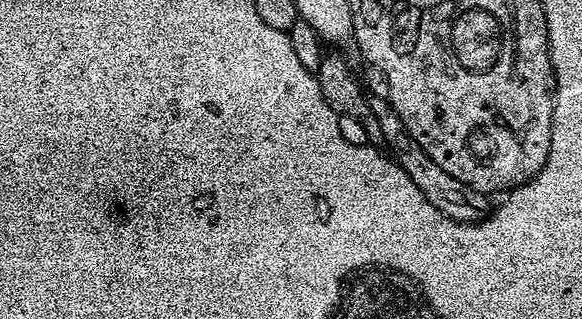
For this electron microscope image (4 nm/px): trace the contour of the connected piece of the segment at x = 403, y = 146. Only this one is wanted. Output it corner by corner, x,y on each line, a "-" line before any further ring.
372,97
369,100
369,106
374,119
380,125
386,149
390,152
392,159
395,159
405,170
405,174
408,174
409,178
416,183
417,190
420,190
421,194
433,206
436,206
450,220
461,221
462,224
480,223
487,218
491,210
488,195
465,186
463,182
457,181
452,175
446,174
441,166
437,166
405,129
404,123
401,122
400,116
393,110
390,101

